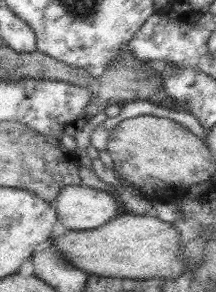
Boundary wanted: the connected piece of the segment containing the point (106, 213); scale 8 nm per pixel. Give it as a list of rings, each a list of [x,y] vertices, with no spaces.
[[[85,185],[63,187],[51,201],[51,207],[67,231],[93,231],[123,213],[111,193]]]

